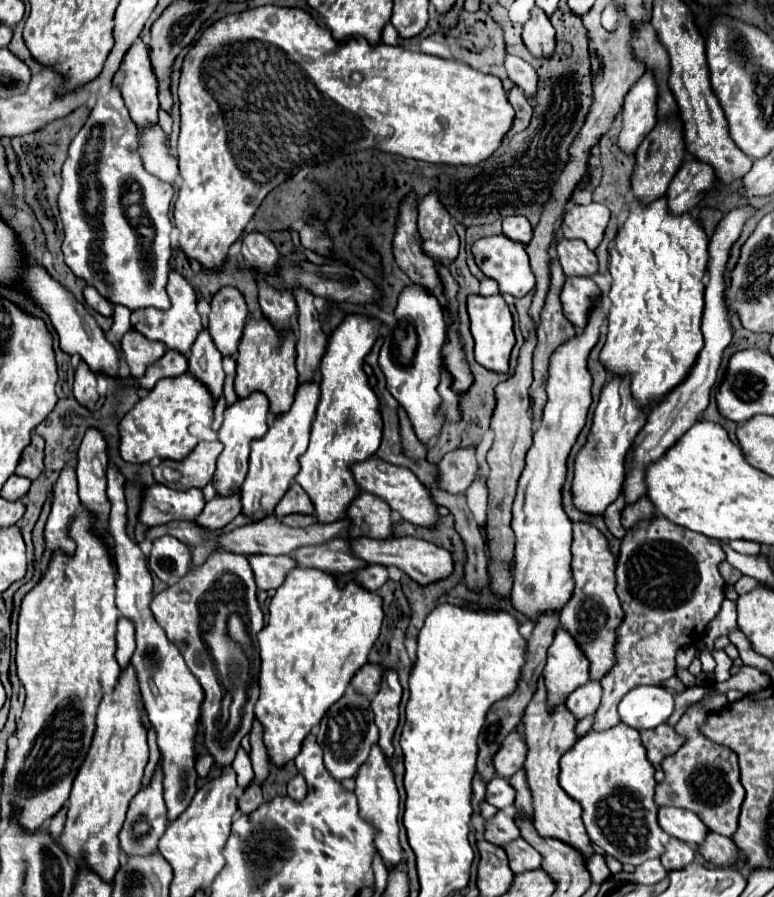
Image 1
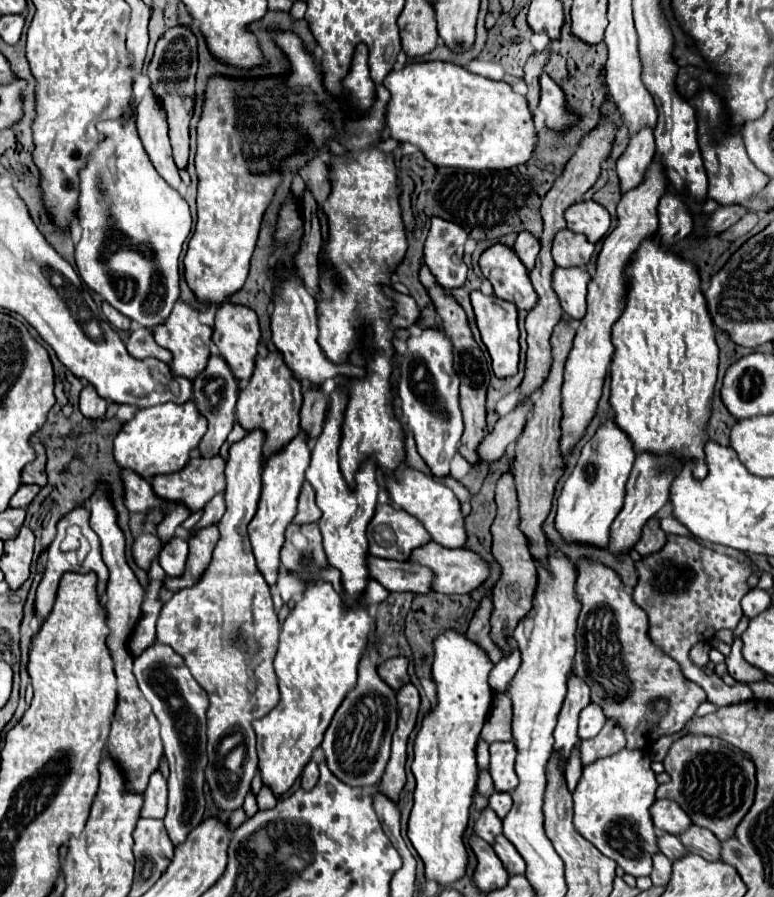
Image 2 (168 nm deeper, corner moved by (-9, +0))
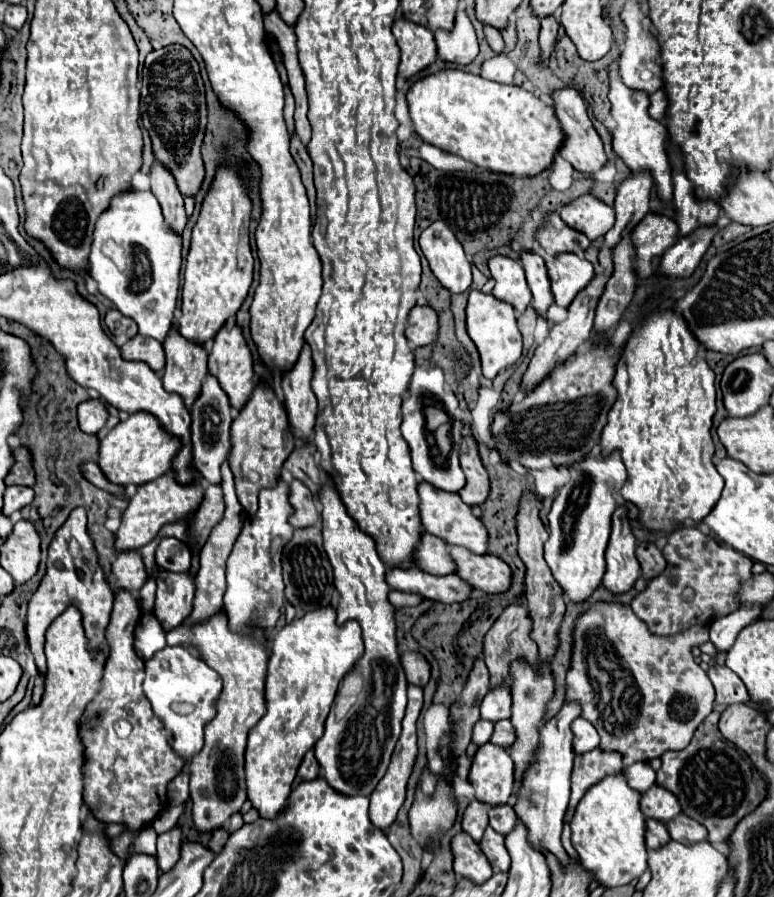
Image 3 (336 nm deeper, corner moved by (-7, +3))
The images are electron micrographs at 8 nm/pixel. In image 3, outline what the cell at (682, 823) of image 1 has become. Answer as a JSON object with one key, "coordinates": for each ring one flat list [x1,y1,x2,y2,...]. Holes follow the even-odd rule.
{"coordinates":[[653,784,649,790,641,794,641,812,647,818,655,818,661,822,669,822,681,812,677,798,663,786]]}

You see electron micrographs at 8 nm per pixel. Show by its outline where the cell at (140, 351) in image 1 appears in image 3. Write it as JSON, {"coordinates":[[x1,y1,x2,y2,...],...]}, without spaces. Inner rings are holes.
{"coordinates":[[141,334,127,340,121,346,121,358,133,360,133,362,145,362,157,374,165,368,163,346,159,346,159,342,155,342,153,338,147,338,147,336,141,336]]}

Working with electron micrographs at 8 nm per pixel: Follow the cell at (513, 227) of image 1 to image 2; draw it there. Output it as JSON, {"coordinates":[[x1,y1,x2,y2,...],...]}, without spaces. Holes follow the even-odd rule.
{"coordinates":[[521,231,521,233,517,235,517,241,515,241,513,249,515,249,515,253,519,255,519,259,525,263,525,267,531,271,533,265,535,265,535,257,537,257,537,253,539,253,539,239,535,239,533,233]]}

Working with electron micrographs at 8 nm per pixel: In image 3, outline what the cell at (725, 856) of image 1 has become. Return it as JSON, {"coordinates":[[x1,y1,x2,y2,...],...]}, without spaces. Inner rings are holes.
{"coordinates":[[679,814,671,822,665,822,665,828,667,828,671,840,681,842,681,844,695,844,695,842,701,842,707,838,707,830,685,814]]}

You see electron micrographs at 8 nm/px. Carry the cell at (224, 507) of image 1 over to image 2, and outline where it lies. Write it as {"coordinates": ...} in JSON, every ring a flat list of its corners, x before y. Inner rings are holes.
{"coordinates":[[207,525,201,527,197,531,193,531,187,537,189,543,189,557,187,557,187,569,183,575,179,577,169,577,165,583,169,587,169,591,179,591,183,587,191,587,197,583,197,579,203,575,205,567,211,561,211,551,215,547,215,543,219,541,217,537,217,525]]}

